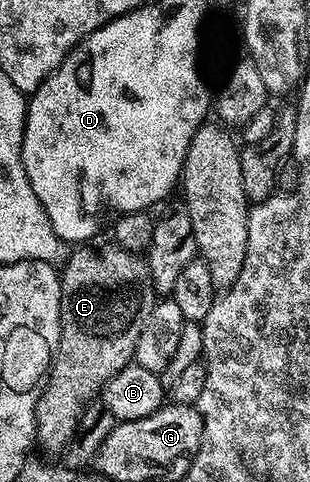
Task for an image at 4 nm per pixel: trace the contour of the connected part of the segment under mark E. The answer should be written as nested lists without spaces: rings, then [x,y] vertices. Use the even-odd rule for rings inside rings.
[[[110,241],[99,247],[90,246],[94,245],[75,246],[60,271],[60,337],[36,405],[34,430],[37,446],[42,446],[50,455],[61,456],[65,452],[78,431],[78,421],[86,408],[99,398],[102,388],[120,373],[120,369],[130,366],[140,329],[144,329],[144,321],[148,321],[148,313],[152,313],[156,302],[150,266],[141,254],[126,251]]]

